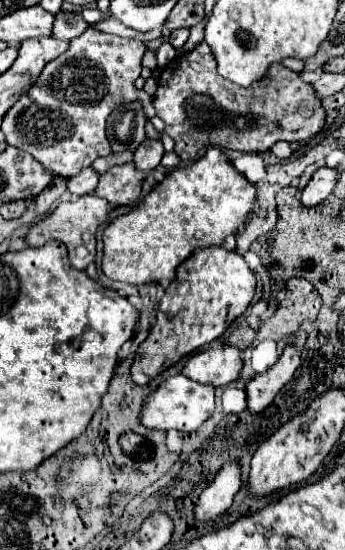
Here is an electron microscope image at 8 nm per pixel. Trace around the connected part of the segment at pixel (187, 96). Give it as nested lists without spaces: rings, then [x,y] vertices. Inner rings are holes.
[[[205,42],[197,44],[195,50],[191,50],[189,54],[171,60],[163,68],[157,82],[159,86],[153,96],[153,106],[157,110],[157,116],[165,122],[165,132],[175,142],[175,154],[185,162],[199,158],[199,154],[209,144],[219,148],[225,146],[227,150],[259,154],[259,152],[267,152],[279,140],[299,142],[313,138],[325,126],[325,110],[321,106],[321,100],[315,98],[313,86],[303,82],[297,72],[285,68],[283,64],[275,64],[271,66],[271,70],[267,70],[267,78],[263,78],[263,82],[255,82],[255,86],[249,88],[235,86],[233,82],[219,78],[215,70],[215,60],[211,56],[211,48]]]

